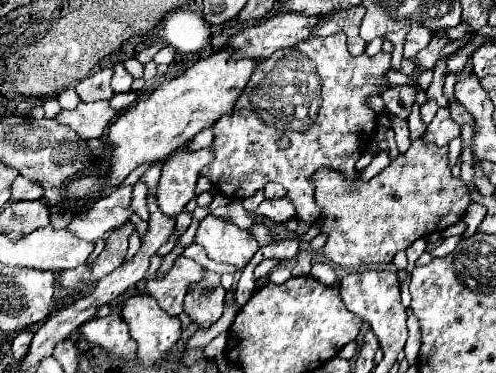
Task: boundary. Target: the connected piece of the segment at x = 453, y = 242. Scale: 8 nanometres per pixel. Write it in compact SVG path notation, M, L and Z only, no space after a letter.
M463 235L460 236L451 236L445 239L443 242L439 243L435 249L428 251L434 258L435 257L444 257L445 255L451 253L461 241Z

